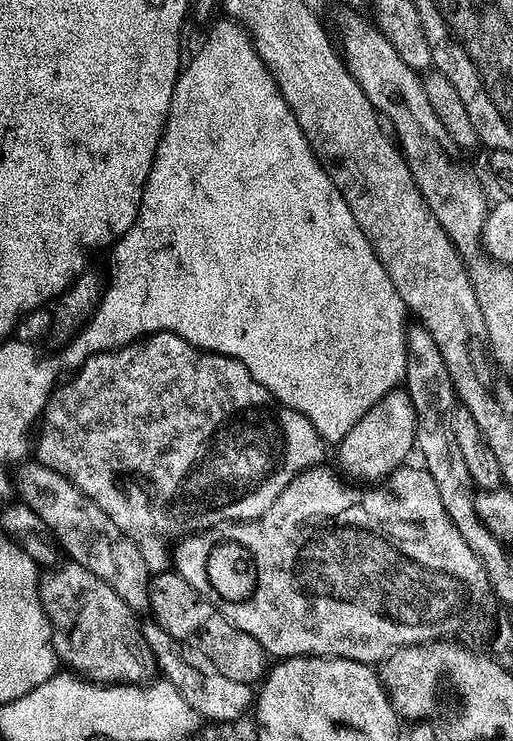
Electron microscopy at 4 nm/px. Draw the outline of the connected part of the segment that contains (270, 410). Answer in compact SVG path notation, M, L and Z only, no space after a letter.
M155 332L153 336L135 340L124 348L117 348L115 352L100 352L97 356L88 357L88 361L80 365L73 376L76 377L65 384L63 381L48 398L48 404L44 407L42 419L38 424L40 437L37 440L35 437L34 440L35 459L50 470L64 475L66 479L70 476L88 476L88 460L92 460L96 452L100 452L100 460L104 460L104 456L108 456L108 460L120 460L120 468L128 468L128 472L140 472L140 476L148 480L148 488L152 488L152 504L156 504L156 520L160 520L160 524L164 524L168 532L182 532L185 536L190 536L225 522L257 520L271 506L274 498L278 498L278 494L286 490L288 483L299 472L325 463L326 441L316 433L314 426L305 416L290 410L284 404L279 404L270 394L270 390L259 384L242 362L229 356L220 356L217 352L198 349L181 336L169 332Z

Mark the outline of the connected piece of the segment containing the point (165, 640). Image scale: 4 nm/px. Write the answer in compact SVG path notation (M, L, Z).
M148 622L143 625L144 637L156 659L156 665L162 673L163 679L169 680L177 690L194 706L194 710L201 718L208 722L236 722L239 716L249 715L254 704L253 685L234 682L234 678L226 678L215 670L199 672L190 661L184 657L185 649L179 640L165 630L163 624Z

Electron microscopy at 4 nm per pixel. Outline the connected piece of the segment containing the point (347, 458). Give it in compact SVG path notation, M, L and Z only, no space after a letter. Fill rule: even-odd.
M403 387L393 388L338 441L340 464L354 476L364 478L366 482L376 482L390 476L405 463L408 455L413 455L416 447L416 415L414 402L410 402Z

